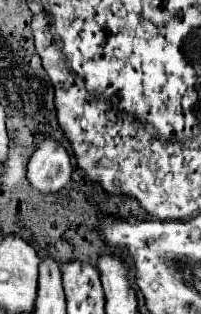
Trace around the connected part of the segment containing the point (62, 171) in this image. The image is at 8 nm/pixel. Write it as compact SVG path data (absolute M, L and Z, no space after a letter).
M44 139L28 161L28 181L40 193L60 191L70 181L70 173L68 151L52 139Z

